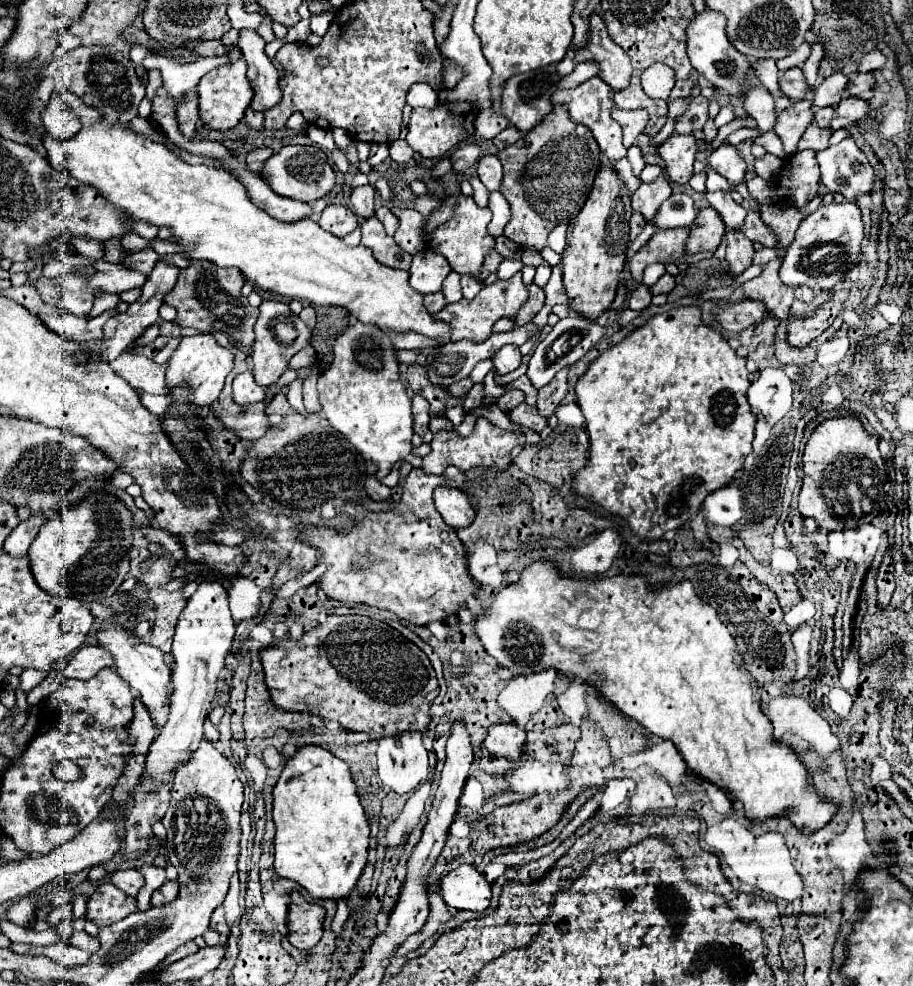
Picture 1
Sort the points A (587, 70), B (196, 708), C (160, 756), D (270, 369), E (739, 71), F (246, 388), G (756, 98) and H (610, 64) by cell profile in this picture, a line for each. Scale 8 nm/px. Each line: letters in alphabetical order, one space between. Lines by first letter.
A
B C
D
E
F
G
H

